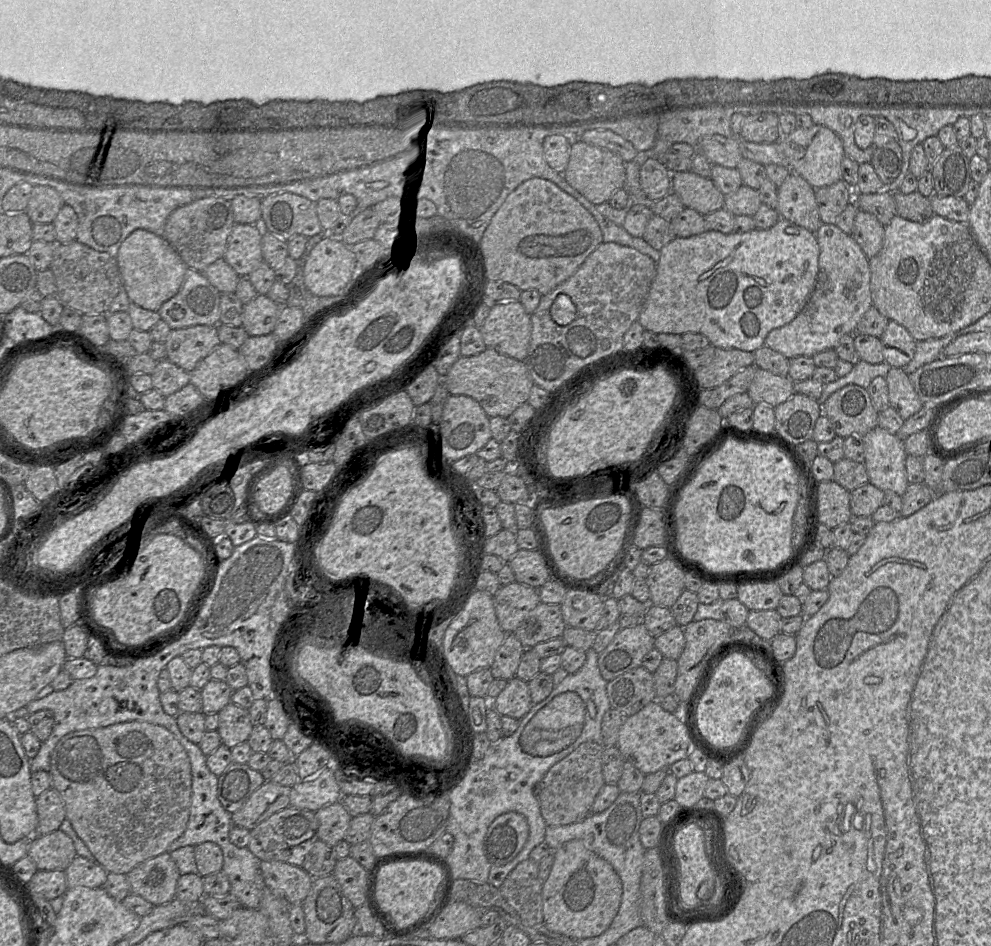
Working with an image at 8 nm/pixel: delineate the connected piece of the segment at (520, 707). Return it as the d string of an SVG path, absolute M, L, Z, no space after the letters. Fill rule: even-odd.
M514 676L493 700L493 709L501 716L521 719L533 705L528 683Z

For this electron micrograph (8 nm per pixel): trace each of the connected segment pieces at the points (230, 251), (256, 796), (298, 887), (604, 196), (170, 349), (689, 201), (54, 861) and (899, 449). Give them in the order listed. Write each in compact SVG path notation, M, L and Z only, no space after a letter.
M235 223L228 236L224 259L239 276L248 276L262 262L261 239L263 229L259 224Z
M265 781L245 804L232 814L234 826L252 830L274 813L290 806L291 787Z
M261 861L260 872L265 885L291 904L301 904L307 897L313 878L299 866L282 861Z
M571 141L568 165L563 173L566 181L594 205L608 202L619 189L625 188L625 162L617 154L583 141Z
M194 325L171 329L164 344L167 359L190 373L220 344L218 328L217 326Z
M692 171L673 173L672 191L679 196L685 208L694 209L703 216L724 207L725 195L711 178L699 176Z
M60 829L42 836L33 836L30 841L27 856L35 863L37 870L61 870L72 863L77 853L72 839Z
M880 426L867 433L863 440L869 483L884 492L893 491L903 496L909 485L904 440Z

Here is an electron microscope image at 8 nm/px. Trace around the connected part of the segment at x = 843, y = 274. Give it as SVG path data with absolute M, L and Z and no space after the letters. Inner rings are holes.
M821 224L815 232L819 245L818 274L814 290L802 311L788 324L773 329L765 339L765 346L788 359L834 349L840 339L853 334L862 316L873 306L870 290L871 271L869 259L851 234L844 233L835 224Z

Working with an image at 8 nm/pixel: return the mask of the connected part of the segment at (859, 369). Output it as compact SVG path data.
M860 360L854 365L850 373L844 377L838 378L836 381L825 384L817 402L822 407L830 395L848 384L855 384L867 389L872 380L877 376L886 377L890 368L891 367L885 361L879 364L871 364Z

